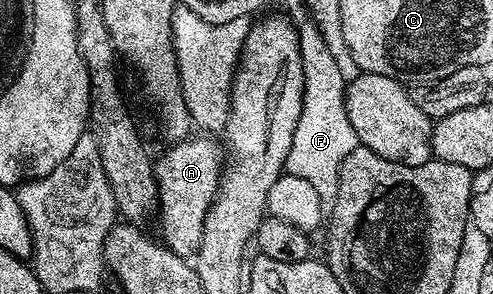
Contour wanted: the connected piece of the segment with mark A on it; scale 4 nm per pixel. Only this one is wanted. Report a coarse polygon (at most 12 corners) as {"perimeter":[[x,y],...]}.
{"perimeter":[[188,136],[154,159],[162,245],[187,260],[225,150]]}

